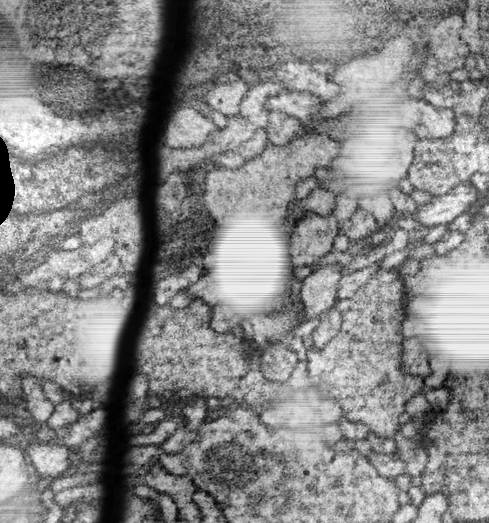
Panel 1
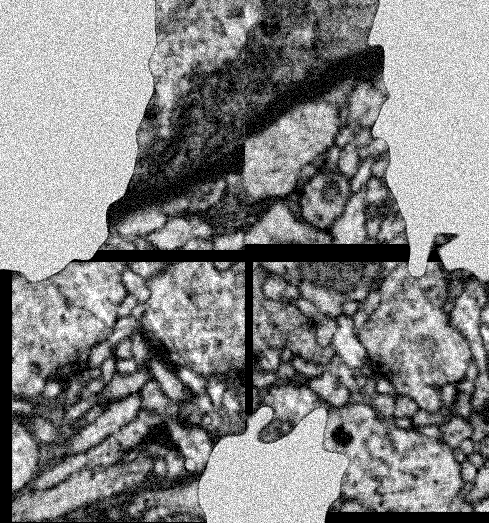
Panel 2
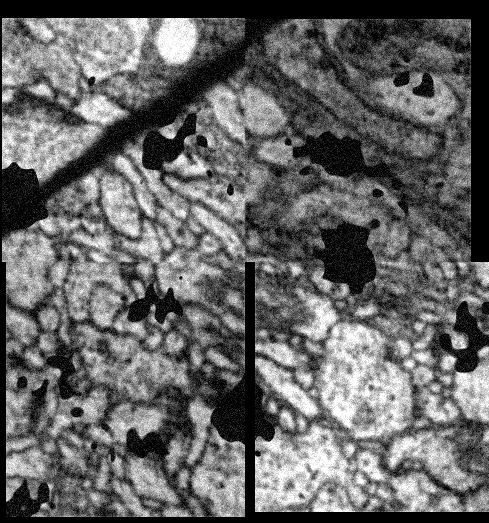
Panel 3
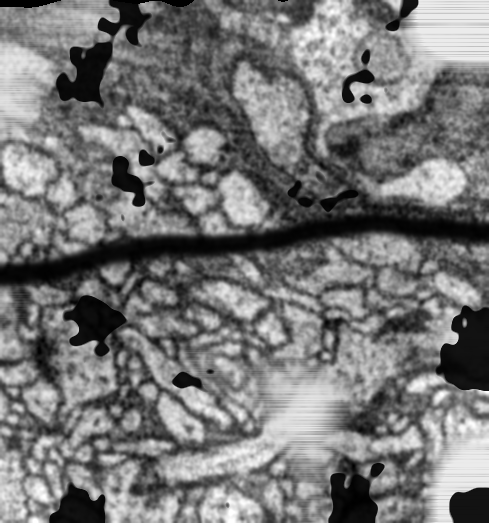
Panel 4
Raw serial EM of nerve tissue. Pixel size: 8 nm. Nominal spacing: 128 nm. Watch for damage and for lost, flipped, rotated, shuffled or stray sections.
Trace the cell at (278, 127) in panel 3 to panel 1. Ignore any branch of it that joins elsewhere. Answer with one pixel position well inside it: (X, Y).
(190, 125)

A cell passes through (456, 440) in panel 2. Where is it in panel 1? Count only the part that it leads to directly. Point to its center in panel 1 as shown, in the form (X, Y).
(387, 466)

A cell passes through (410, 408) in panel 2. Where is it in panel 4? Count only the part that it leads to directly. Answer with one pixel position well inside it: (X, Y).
(96, 420)

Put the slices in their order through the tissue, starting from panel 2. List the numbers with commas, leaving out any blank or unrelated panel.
2, 1, 4, 3

